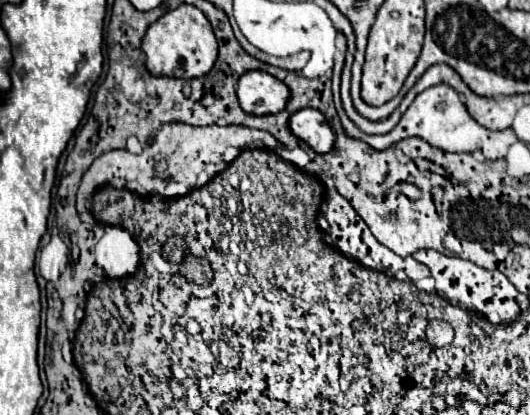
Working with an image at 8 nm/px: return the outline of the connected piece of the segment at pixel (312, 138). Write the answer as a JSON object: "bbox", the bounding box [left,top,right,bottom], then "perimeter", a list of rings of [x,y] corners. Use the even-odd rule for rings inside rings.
{"bbox":[290,109,336,153],"perimeter":[[[300,109],[290,117],[292,133],[308,143],[316,153],[330,153],[336,143],[336,133],[318,109]]]}

